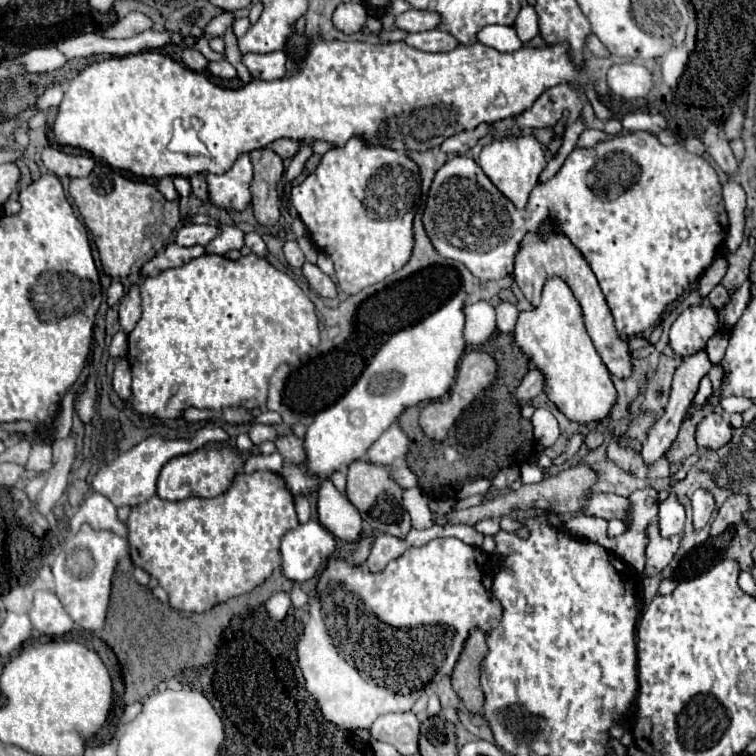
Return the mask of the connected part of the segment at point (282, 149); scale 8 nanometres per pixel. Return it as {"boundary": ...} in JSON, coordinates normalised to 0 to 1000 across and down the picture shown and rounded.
{"boundary":[[[366,185],[364,190],[358,190],[358,196],[377,212],[377,209],[388,209],[396,201],[398,188],[390,188],[390,185]]]}

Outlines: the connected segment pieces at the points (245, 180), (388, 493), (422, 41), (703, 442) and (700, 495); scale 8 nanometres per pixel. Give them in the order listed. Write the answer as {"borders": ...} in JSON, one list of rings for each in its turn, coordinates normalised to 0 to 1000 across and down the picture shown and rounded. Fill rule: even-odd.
{"borders":[[[[329,204],[316,206],[308,222],[298,230],[290,233],[274,230],[279,270],[303,278],[324,278],[327,270],[332,267],[332,254],[329,254],[332,235],[335,235],[335,222]]],[[[472,608],[459,622],[459,659],[475,675],[483,693],[507,706],[536,712],[544,701],[544,683],[533,667],[533,646],[517,632],[517,619],[493,614],[488,608]]],[[[583,37],[541,45],[536,50],[536,56],[552,66],[560,66],[560,69],[594,69],[607,61],[604,50],[597,42],[583,40]]],[[[940,545],[925,563],[922,563],[922,587],[930,593],[951,595],[959,590],[970,577],[967,558],[948,545]]],[[[922,648],[922,651],[917,653],[914,667],[917,667],[917,698],[919,698],[919,701],[927,701],[927,698],[938,690],[938,683],[940,683],[943,675],[946,675],[946,669],[943,669],[946,661],[943,661],[943,656],[940,656],[938,651]]]]}

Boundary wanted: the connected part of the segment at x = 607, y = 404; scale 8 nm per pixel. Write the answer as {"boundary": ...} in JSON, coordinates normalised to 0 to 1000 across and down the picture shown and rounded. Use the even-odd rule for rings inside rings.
{"boundary":[[[739,368],[724,370],[718,381],[718,394],[710,407],[702,413],[689,413],[684,431],[681,431],[681,455],[708,479],[708,484],[721,495],[721,519],[726,529],[758,558],[766,561],[787,561],[795,558],[798,553],[808,550],[811,537],[816,534],[816,516],[808,503],[808,495],[803,484],[798,481],[792,466],[784,458],[784,450],[779,447],[771,421],[769,421],[769,405],[750,381],[750,376]]]}

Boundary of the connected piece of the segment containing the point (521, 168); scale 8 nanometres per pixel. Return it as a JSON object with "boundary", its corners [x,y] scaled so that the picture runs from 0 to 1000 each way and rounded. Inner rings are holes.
{"boundary":[[[684,180],[684,183],[665,183],[644,190],[636,198],[634,220],[647,233],[647,238],[660,249],[660,254],[665,254],[684,275],[694,275],[702,251],[716,243],[713,233],[724,220],[724,209],[716,190],[705,180]]]}

